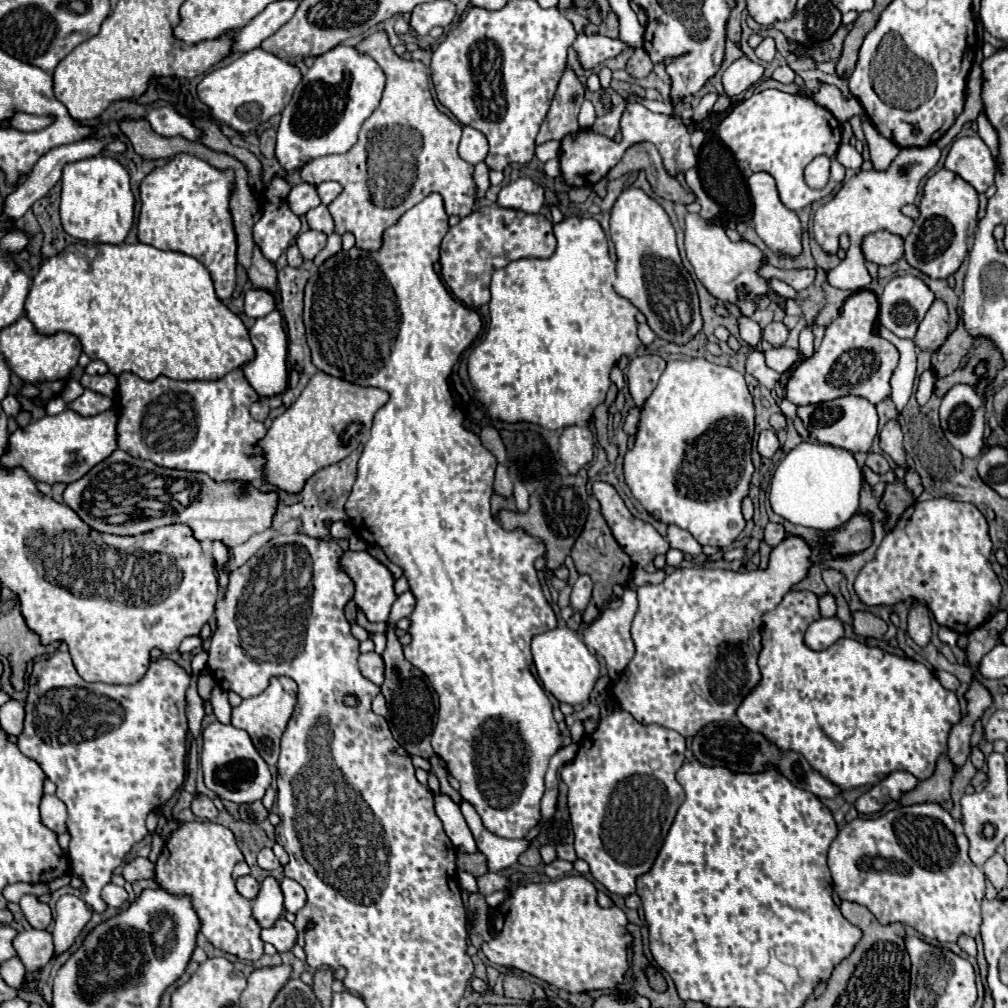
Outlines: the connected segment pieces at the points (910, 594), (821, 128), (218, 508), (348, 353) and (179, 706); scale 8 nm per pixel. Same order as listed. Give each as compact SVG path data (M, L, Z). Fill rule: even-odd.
M946 497L922 501L910 505L898 523L886 533L884 541L880 543L872 561L868 561L856 577L854 591L858 599L868 607L894 607L908 599L924 601L932 611L938 625L944 625L956 633L970 633L976 627L984 625L998 611L1002 587L992 571L988 561L992 553L992 541L988 535L988 523L984 515L972 505L962 501L952 501Z
M764 89L750 99L740 101L718 125L720 139L732 149L736 159L746 161L754 173L770 173L776 181L782 203L800 211L802 207L824 199L844 181L844 167L836 159L840 145L840 123L834 115L802 95L782 93L778 89ZM818 155L826 155L832 161L830 181L824 189L810 189L804 181L804 167Z
M116 449L108 459L98 463L82 479L70 483L62 497L84 523L100 533L140 535L162 525L182 523L188 525L200 541L220 539L224 545L230 547L244 543L254 533L270 529L278 501L276 493L260 493L248 483L216 483L204 473L164 469L154 465L152 461L134 459L122 449ZM134 505L160 509L164 515L136 519L136 515L132 515Z
M432 193L432 195L424 197L418 205L408 209L398 219L396 225L392 225L384 231L382 247L378 251L364 251L360 247L352 247L350 251L340 251L340 253L332 255L330 259L326 259L316 269L316 273L310 277L310 281L306 283L304 325L306 325L308 345L312 351L312 363L320 371L324 371L332 377L350 381L354 385L384 389L390 395L390 401L384 407L380 407L374 415L370 439L364 443L364 449L362 449L362 455L358 461L356 483L344 505L344 511L346 511L348 523L354 529L354 533L368 543L380 545L382 551L386 553L386 557L404 571L410 591L416 597L416 609L408 617L410 619L408 633L410 633L412 643L408 643L404 647L404 657L430 679L430 683L436 689L438 699L440 699L438 723L432 733L434 753L446 763L448 773L460 781L462 799L466 799L478 811L482 825L490 833L504 837L504 839L522 839L540 821L540 799L546 789L544 775L548 769L548 761L562 745L562 735L558 731L558 723L552 717L552 703L548 699L546 691L542 689L542 685L536 681L536 677L530 671L530 665L532 665L530 641L534 635L540 635L540 633L556 627L556 613L552 611L550 603L546 601L542 587L538 583L538 577L536 577L536 569L534 569L534 559L542 557L546 551L544 543L538 537L532 537L530 533L526 533L522 527L506 531L494 519L494 515L490 511L490 497L492 497L496 457L486 447L482 447L478 435L464 425L466 415L454 401L450 385L448 385L448 379L453 373L456 361L460 359L464 349L473 346L483 330L480 315L474 309L468 309L460 301L456 301L450 295L450 291L446 289L446 285L440 281L438 273L434 271L434 263L440 259L440 243L442 243L442 237L448 233L448 229L450 229L450 225L448 225L448 215L444 211L444 201L440 195Z
M54 653L48 659L40 659L34 663L34 671L30 675L30 693L26 699L26 721L24 721L24 733L18 737L18 747L20 751L34 759L46 773L46 777L56 783L58 791L56 797L60 801L64 801L64 805L68 807L68 833L70 833L70 845L68 845L68 857L70 857L70 873L78 879L82 879L84 883L84 895L82 899L98 913L102 913L106 909L106 903L100 899L100 891L106 883L110 883L112 871L122 865L126 853L148 835L146 829L146 817L150 811L160 809L172 795L174 791L184 783L184 757L186 757L186 733L188 733L188 719L186 719L186 689L190 685L190 675L170 659L152 659L146 675L134 683L134 685L108 685L108 683L88 683L84 681L74 663L70 653Z

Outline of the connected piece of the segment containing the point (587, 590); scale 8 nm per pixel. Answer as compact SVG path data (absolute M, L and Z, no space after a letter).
M580 575L570 593L570 607L582 613L590 601L590 595L592 595L592 579L588 575Z

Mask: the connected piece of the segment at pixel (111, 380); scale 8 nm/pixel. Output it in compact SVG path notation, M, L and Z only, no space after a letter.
M106 373L106 375L82 375L80 379L82 387L84 389L92 389L100 395L108 395L108 397L114 397L116 395L116 389L118 389L118 383L116 383L116 377L112 373Z

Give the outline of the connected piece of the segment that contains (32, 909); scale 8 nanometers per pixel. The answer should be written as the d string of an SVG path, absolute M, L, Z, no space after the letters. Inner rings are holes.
M24 895L20 899L20 907L32 927L48 929L52 921L52 913L50 913L50 907L38 899L38 895Z

